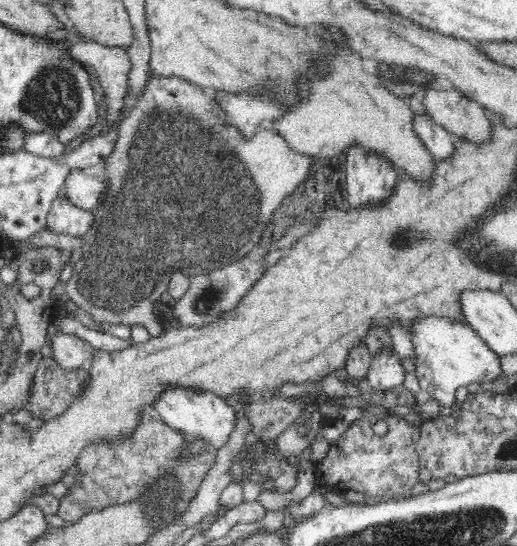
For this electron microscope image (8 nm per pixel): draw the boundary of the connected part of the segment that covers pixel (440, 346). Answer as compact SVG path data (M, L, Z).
M427 315L415 317L409 326L415 373L423 392L450 405L455 391L471 383L485 384L501 373L498 355L462 320Z

